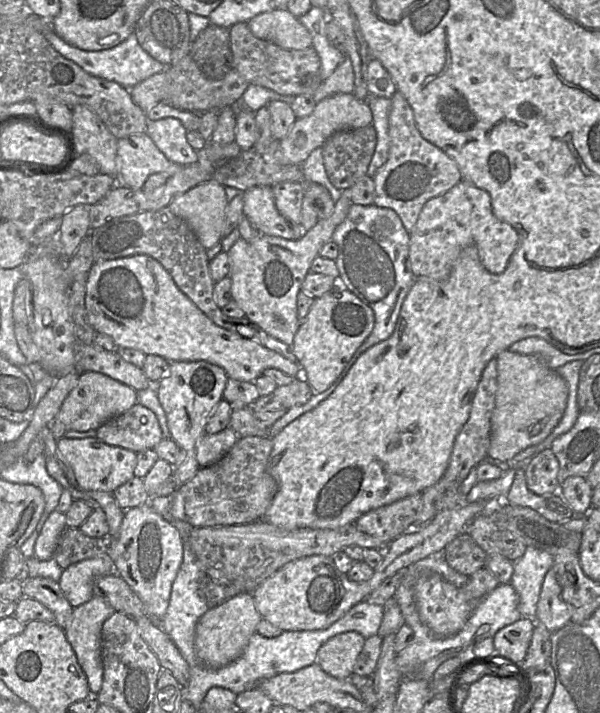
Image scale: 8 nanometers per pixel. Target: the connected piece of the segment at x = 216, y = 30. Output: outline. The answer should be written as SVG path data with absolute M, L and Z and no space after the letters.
M210 23L192 42L190 55L206 78L223 79L232 67L229 28Z

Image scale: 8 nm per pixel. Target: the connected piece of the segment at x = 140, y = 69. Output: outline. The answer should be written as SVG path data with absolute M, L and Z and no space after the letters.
M52 29L45 33L45 38L57 52L79 65L88 74L116 82L126 89L131 89L150 76L162 72L167 67L152 58L140 46L134 32L113 48L99 51L86 51L72 46L60 38Z

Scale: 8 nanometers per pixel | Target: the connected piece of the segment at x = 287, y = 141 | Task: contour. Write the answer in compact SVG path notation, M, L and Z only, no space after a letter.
M353 93L335 94L318 102L313 112L297 118L288 134L280 141L280 163L301 165L313 150L322 148L335 132L372 125L373 116L366 100L357 99Z

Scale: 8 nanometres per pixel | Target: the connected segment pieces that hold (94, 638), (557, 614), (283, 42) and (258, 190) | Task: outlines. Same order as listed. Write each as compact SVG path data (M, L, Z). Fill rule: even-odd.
M94 596L88 602L74 608L65 630L79 665L83 669L91 694L97 695L103 684L101 631L103 623L116 610L102 598Z
M552 567L544 578L536 610L536 623L542 623L552 633L570 622L570 605L562 597L562 590Z
M288 9L258 14L247 24L255 37L270 41L283 49L301 50L312 47L311 34Z
M257 186L242 193L243 215L260 234L298 240L304 234L300 224L285 219L276 209L272 187Z

